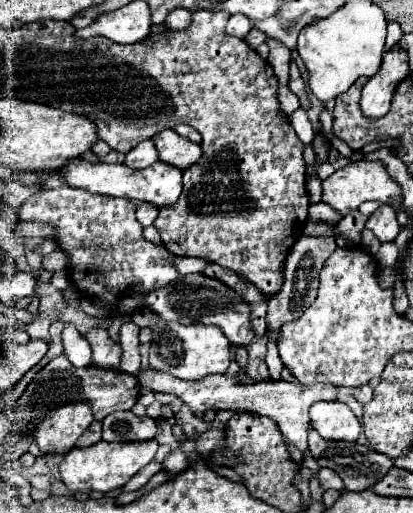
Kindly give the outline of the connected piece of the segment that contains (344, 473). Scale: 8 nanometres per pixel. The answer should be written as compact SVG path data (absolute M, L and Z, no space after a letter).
M309 427L309 451L315 457L315 461L319 463L319 467L329 467L329 469L337 471L349 491L367 489L369 483L375 483L381 475L385 475L385 471L389 467L393 467L391 457L381 455L381 453L373 451L371 447L359 445L355 441L349 443L349 441L327 441L327 439L321 439L321 435L313 427Z

